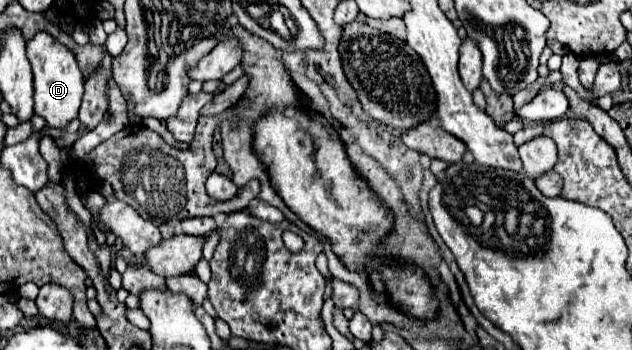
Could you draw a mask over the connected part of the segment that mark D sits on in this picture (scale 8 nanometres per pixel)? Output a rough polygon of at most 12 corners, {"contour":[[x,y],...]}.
{"contour":[[38,31],[26,53],[34,111],[50,127],[76,115],[84,79],[76,55]]}

